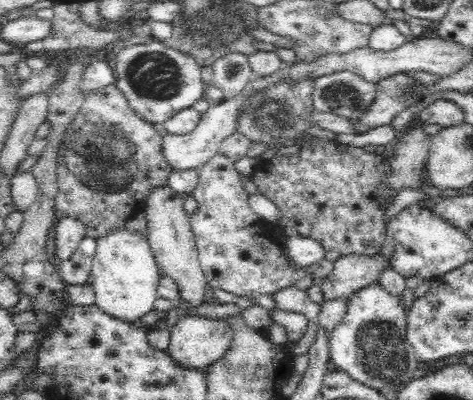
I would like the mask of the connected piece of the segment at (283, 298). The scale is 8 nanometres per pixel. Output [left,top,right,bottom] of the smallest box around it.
[273,286,320,344]

